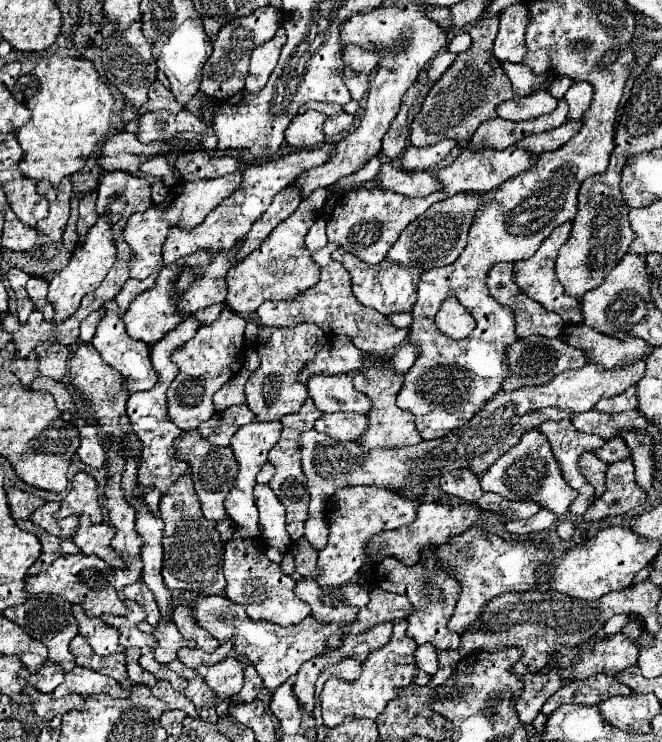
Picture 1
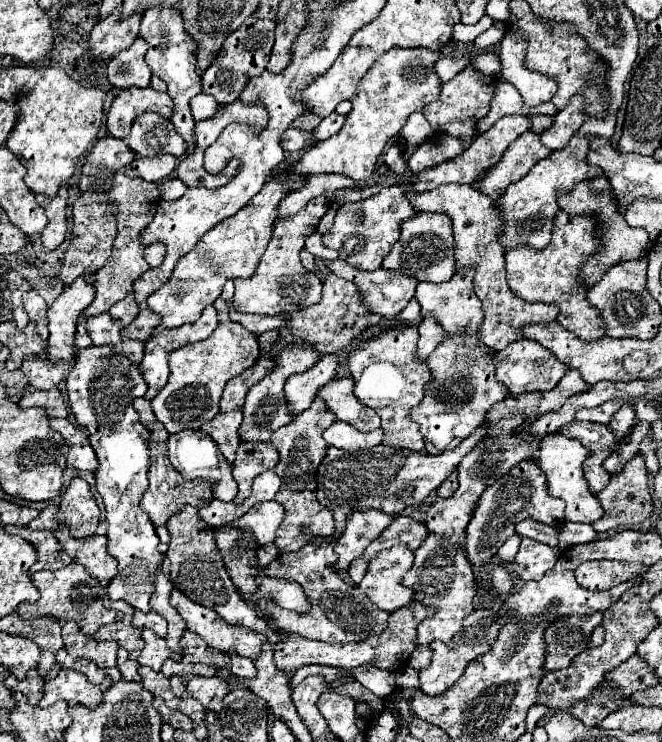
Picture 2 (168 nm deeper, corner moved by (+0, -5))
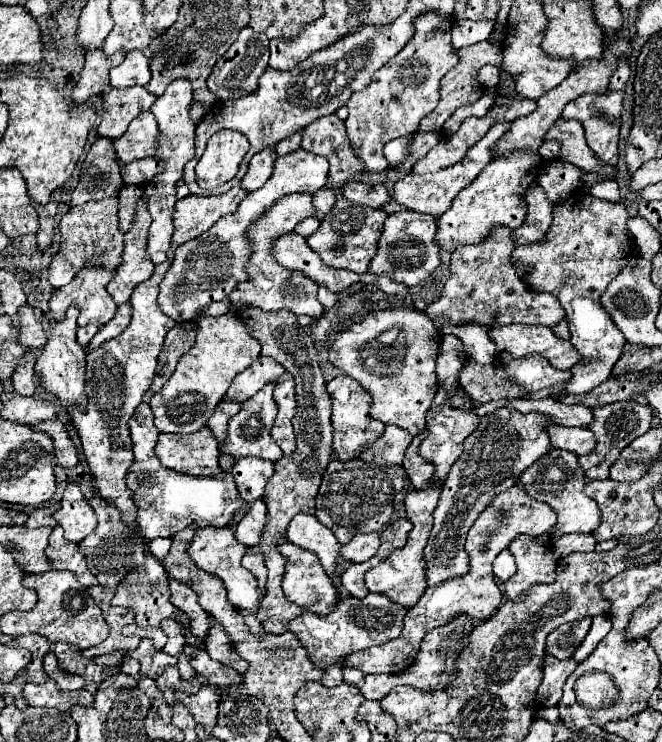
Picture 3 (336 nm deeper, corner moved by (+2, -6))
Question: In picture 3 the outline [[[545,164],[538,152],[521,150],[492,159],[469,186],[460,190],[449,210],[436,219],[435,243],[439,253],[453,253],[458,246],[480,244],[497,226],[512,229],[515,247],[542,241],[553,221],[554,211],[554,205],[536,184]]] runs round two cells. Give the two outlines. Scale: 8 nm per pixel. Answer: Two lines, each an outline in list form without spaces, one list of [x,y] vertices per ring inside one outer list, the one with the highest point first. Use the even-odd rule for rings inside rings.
[[[521,150],[492,159],[469,186],[460,190],[449,210],[436,219],[435,243],[439,246],[439,253],[453,253],[458,246],[480,244],[497,226],[511,229],[521,226],[528,212],[524,194],[536,184],[545,164],[538,152]]]
[[[538,184],[524,194],[528,212],[525,222],[512,229],[515,247],[538,243],[544,239],[553,221],[554,205]]]

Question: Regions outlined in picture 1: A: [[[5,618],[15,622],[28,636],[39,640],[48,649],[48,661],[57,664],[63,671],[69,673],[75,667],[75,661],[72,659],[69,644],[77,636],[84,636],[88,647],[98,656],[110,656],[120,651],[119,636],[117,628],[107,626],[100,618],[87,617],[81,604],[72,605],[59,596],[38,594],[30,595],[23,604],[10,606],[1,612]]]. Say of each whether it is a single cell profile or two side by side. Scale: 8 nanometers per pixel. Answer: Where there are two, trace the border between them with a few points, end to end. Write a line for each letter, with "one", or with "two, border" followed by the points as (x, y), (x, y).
A: two, border (72, 605), (71, 611), (78, 632)

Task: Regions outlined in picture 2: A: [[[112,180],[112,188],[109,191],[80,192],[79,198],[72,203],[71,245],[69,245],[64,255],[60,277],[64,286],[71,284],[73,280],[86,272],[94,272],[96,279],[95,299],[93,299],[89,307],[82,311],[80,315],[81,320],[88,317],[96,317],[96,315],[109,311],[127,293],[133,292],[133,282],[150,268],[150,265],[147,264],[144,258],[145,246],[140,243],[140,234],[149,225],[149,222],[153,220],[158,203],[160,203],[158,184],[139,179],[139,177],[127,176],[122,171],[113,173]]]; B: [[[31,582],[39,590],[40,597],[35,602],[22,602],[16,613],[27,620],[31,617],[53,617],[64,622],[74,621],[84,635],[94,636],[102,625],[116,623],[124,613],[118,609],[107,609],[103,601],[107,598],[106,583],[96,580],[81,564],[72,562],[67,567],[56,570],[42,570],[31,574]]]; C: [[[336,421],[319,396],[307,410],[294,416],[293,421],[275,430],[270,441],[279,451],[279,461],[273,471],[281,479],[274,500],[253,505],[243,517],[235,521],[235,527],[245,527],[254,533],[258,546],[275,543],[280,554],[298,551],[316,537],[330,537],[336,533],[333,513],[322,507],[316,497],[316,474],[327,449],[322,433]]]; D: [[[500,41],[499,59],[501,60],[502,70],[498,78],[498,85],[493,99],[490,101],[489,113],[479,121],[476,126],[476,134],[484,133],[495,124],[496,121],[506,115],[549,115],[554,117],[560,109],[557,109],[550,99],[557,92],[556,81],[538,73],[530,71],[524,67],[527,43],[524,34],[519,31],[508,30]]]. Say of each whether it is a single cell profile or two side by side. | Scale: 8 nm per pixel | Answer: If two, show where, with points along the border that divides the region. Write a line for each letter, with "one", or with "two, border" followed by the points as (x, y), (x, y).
A: two, border (106, 192), (107, 207), (115, 219), (116, 235), (110, 255), (95, 273)
B: one
C: two, border (273, 500), (276, 500), (284, 510), (282, 520), (276, 529), (274, 541)
D: two, border (500, 77), (516, 89), (521, 99), (527, 105), (532, 106), (541, 102), (549, 102)

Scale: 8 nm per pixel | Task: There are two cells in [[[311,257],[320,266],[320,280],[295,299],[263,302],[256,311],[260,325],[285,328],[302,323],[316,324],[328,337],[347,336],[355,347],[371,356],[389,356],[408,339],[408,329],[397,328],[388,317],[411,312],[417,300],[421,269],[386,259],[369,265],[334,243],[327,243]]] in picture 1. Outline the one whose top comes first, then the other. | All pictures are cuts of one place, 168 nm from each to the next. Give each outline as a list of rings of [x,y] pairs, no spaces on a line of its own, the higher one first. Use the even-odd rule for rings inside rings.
[[[327,243],[313,252],[312,260],[320,266],[320,280],[317,284],[297,295],[295,299],[263,302],[256,311],[258,323],[272,328],[294,327],[302,323],[316,324],[328,337],[347,336],[355,347],[371,356],[389,356],[408,339],[409,331],[397,328],[384,314],[359,303],[352,292],[351,275],[340,262],[331,259],[337,248],[337,244]]]
[[[340,247],[332,253],[331,259],[340,262],[349,272],[353,295],[363,306],[387,317],[391,314],[411,312],[417,300],[417,284],[419,284],[422,274],[421,269],[402,266],[386,259],[379,264],[369,265]]]

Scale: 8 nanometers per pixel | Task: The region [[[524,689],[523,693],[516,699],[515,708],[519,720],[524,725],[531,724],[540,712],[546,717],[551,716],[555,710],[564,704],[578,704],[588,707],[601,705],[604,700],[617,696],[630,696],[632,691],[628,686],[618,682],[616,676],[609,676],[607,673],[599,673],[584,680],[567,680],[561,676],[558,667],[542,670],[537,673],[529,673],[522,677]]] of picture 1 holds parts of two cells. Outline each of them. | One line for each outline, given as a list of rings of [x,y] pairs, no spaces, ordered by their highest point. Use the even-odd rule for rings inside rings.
[[[554,667],[537,673],[529,673],[522,677],[522,681],[523,693],[516,699],[515,708],[519,720],[526,725],[535,720],[543,704],[566,684],[567,679],[561,676],[558,667]]]
[[[599,673],[584,680],[567,680],[566,684],[543,704],[541,713],[548,717],[564,704],[591,707],[601,705],[604,700],[611,697],[630,696],[631,694],[632,691],[628,686],[620,684],[616,676]]]

